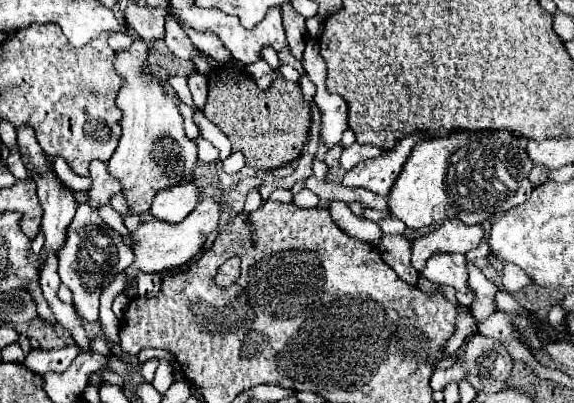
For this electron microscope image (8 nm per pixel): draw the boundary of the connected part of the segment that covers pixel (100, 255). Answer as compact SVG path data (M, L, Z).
M79 204L77 214L67 228L67 242L59 252L59 276L61 282L73 294L73 308L81 320L95 322L99 318L99 296L113 278L123 272L133 262L129 246L123 242L121 234L109 228L97 210L91 210L87 204Z

